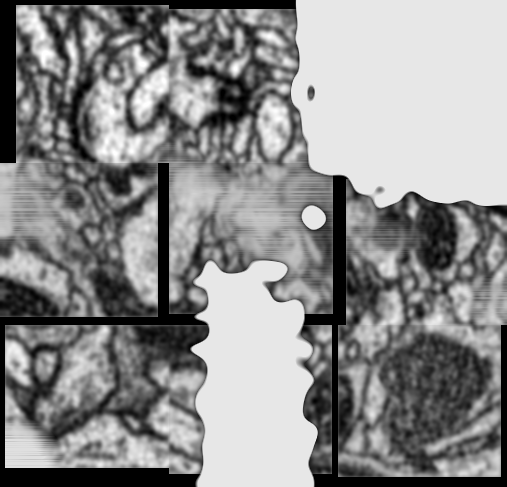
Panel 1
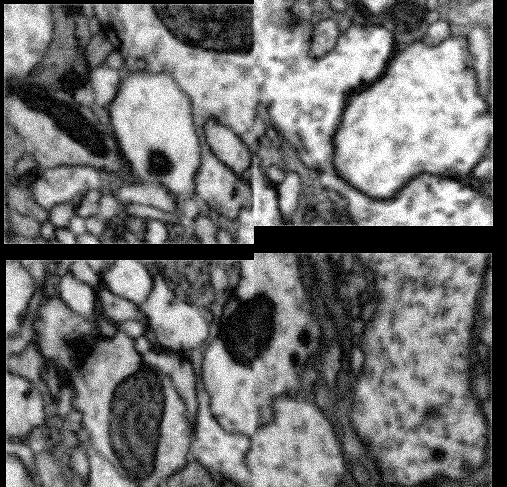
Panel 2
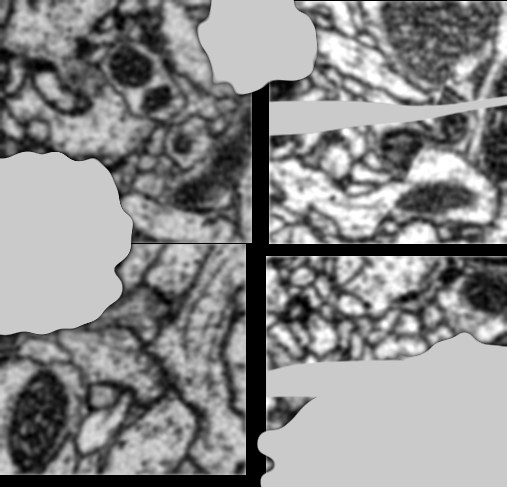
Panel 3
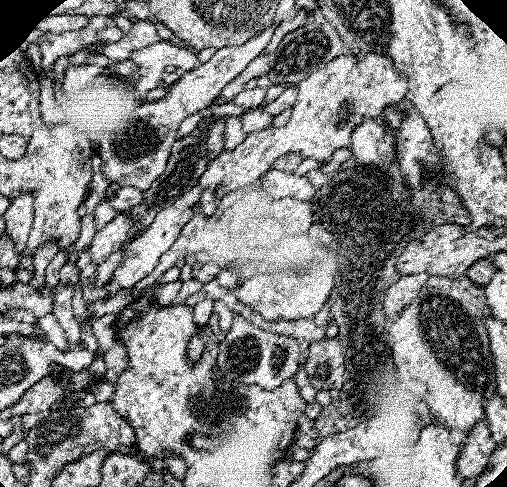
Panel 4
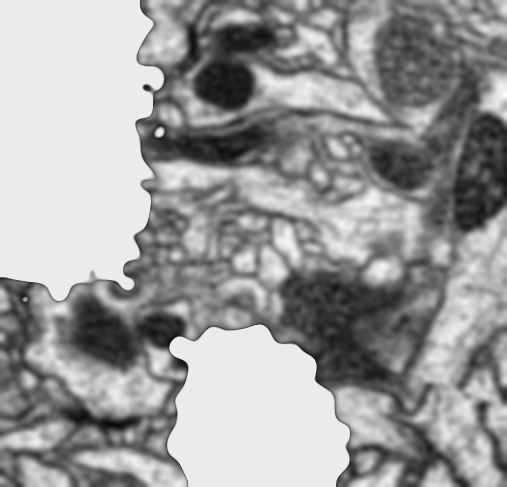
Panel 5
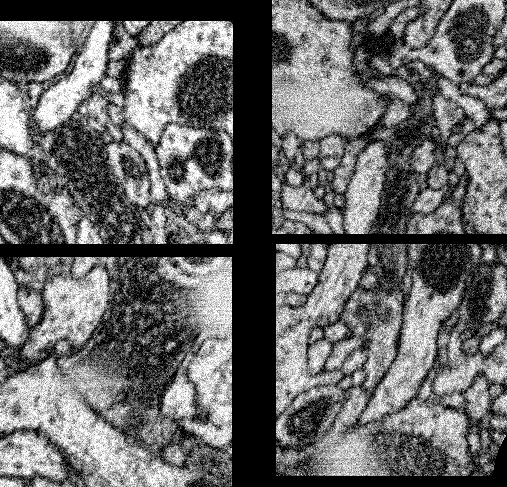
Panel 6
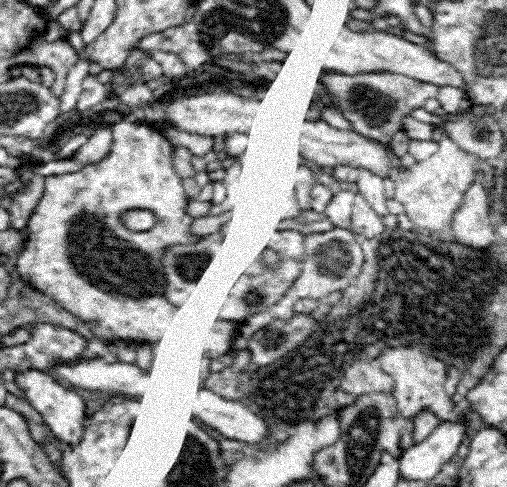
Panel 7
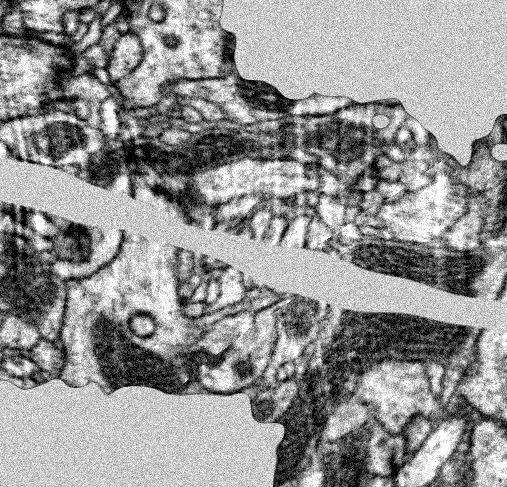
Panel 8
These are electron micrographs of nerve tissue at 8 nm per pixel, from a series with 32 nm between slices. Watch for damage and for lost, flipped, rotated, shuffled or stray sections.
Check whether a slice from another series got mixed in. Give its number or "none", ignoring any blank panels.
2

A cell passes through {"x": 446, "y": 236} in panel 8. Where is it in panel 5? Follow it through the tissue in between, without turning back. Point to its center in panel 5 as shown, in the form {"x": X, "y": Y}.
{"x": 386, "y": 273}

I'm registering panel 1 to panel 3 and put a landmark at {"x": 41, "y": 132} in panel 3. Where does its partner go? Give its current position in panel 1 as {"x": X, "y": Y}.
{"x": 110, "y": 74}

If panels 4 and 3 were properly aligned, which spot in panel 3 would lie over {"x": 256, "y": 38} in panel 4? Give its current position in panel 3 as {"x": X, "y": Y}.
{"x": 401, "y": 82}

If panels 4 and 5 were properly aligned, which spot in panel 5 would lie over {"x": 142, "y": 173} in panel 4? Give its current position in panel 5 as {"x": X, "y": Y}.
{"x": 203, "y": 114}

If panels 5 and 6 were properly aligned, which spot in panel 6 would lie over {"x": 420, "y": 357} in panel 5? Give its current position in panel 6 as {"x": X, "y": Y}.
{"x": 85, "y": 408}

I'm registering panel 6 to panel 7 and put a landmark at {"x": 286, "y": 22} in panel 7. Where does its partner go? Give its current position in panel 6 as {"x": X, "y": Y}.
{"x": 436, "y": 290}

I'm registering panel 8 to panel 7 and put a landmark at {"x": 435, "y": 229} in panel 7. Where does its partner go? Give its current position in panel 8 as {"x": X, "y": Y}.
{"x": 420, "y": 241}

